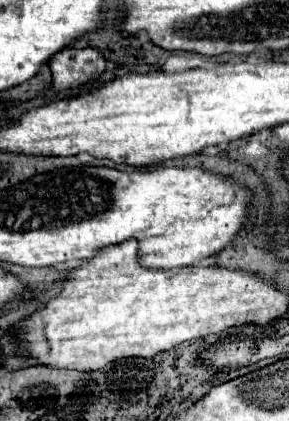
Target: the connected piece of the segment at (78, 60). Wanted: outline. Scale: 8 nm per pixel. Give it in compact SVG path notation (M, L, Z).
M65 48L51 56L49 68L53 72L53 88L61 92L97 78L105 70L105 58L95 48Z

